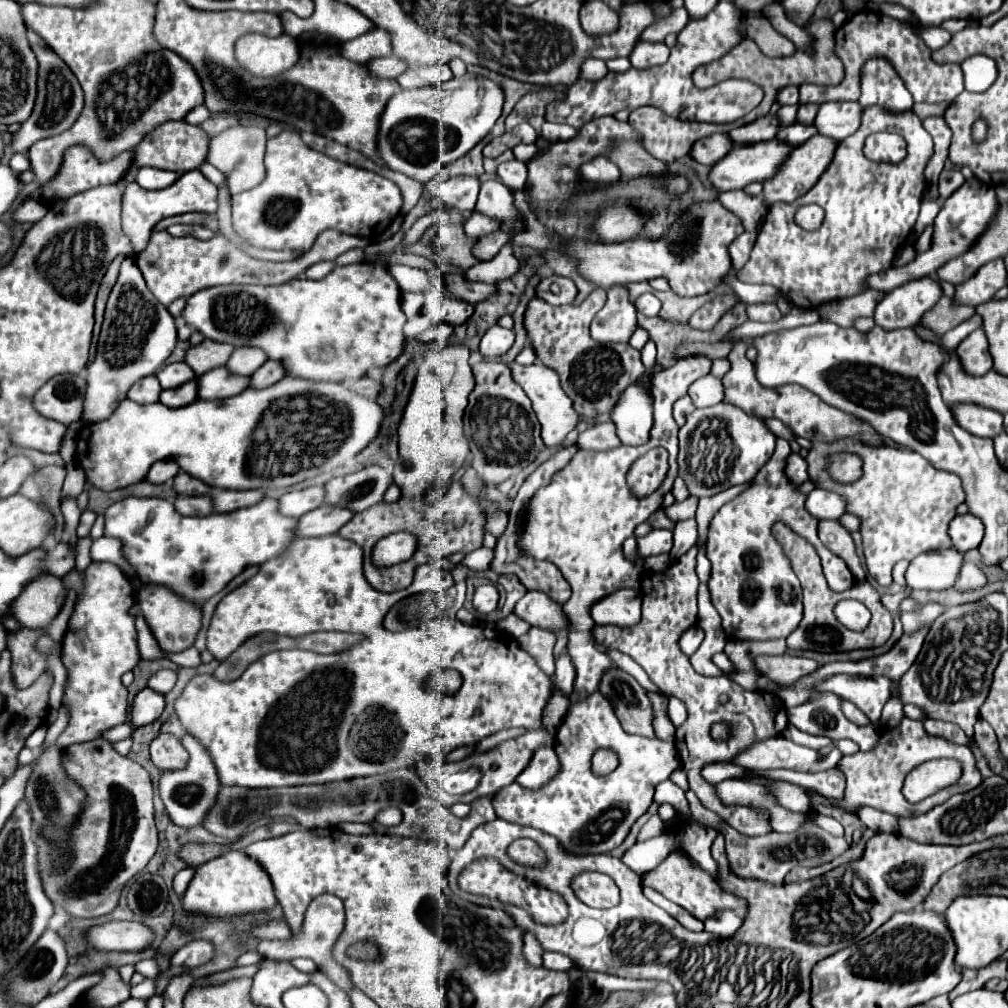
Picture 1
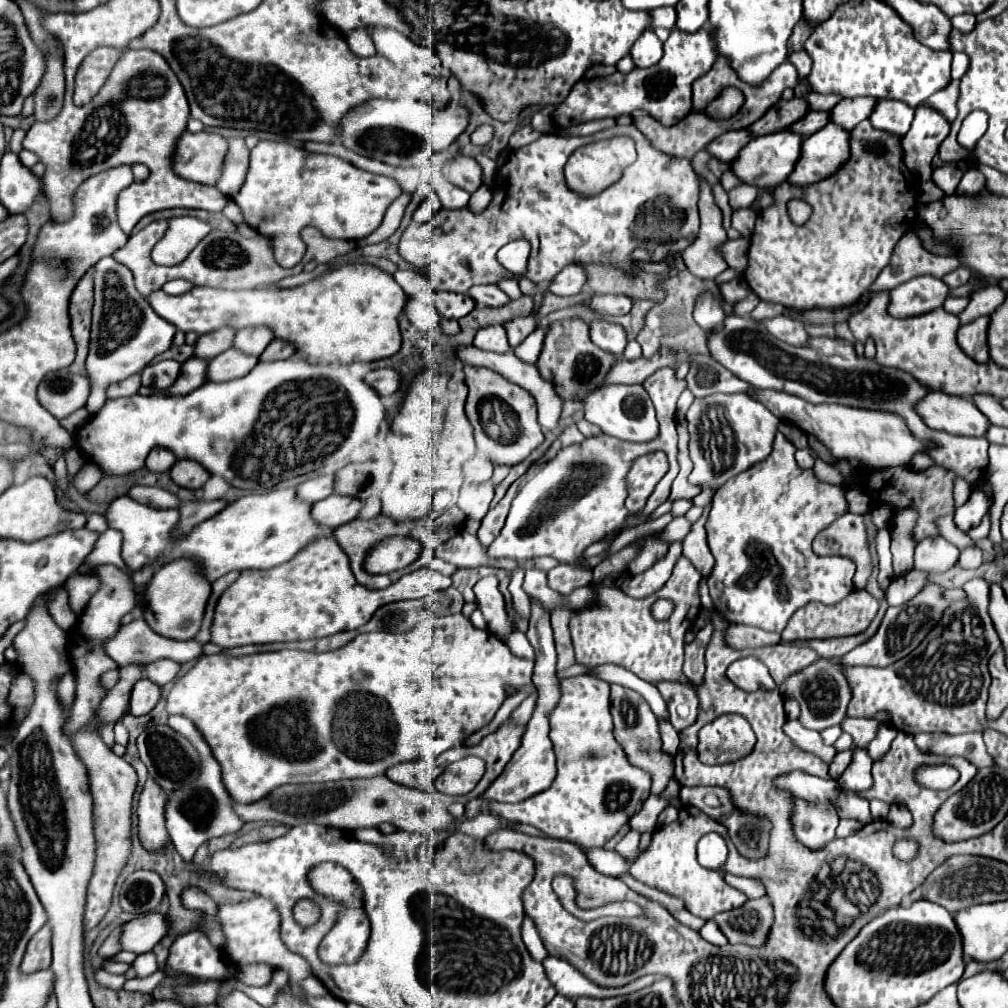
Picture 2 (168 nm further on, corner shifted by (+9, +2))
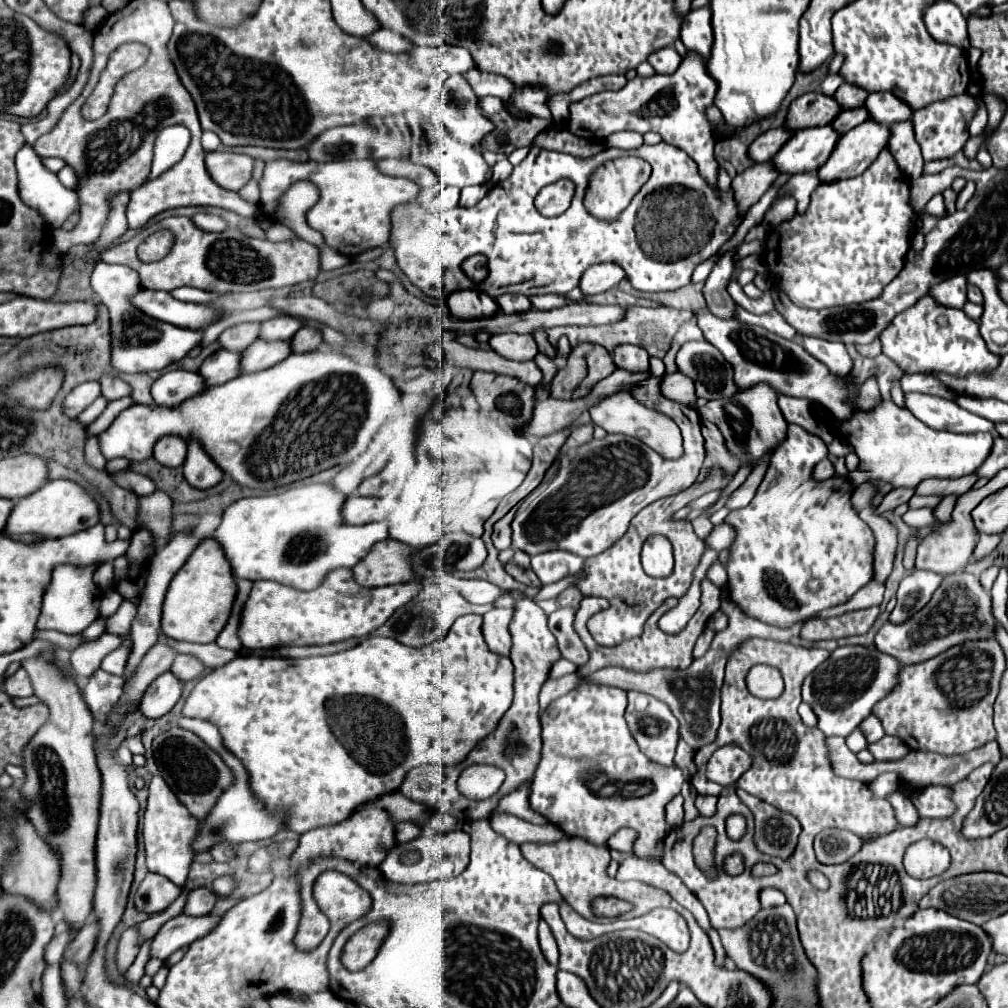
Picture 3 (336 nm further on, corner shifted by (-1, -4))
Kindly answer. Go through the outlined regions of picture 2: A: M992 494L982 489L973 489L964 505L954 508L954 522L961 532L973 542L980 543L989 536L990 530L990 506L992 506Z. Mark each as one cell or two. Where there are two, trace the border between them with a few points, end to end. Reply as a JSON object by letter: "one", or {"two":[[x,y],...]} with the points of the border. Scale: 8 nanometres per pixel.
{"A":{"two":[[989,514],[979,524],[971,527],[966,532]]}}

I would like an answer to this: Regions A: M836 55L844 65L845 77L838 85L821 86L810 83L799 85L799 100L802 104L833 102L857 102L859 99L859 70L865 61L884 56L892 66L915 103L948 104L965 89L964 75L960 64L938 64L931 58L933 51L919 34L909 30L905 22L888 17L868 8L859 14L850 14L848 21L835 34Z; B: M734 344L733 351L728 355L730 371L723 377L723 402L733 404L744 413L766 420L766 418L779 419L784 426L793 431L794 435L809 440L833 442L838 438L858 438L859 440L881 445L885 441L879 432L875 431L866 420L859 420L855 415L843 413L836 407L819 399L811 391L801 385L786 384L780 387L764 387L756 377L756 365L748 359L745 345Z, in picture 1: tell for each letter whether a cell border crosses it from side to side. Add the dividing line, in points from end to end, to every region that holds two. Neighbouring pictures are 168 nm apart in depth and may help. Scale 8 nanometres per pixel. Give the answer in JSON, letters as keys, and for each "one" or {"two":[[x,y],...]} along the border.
{"A":"one","B":"one"}

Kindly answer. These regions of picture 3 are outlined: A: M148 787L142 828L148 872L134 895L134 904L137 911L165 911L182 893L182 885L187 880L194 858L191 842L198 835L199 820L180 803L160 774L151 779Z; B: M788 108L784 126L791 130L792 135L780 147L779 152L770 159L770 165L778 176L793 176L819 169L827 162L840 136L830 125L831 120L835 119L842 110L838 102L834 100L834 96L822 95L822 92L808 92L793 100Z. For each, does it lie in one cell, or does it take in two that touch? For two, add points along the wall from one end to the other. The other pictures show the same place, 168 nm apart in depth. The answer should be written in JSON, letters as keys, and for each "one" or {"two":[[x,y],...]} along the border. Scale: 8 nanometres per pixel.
{"A":{"two":[[148,872],[154,871],[158,874],[163,874],[181,887]]},"B":{"two":[[829,124],[800,128],[792,132]]}}

